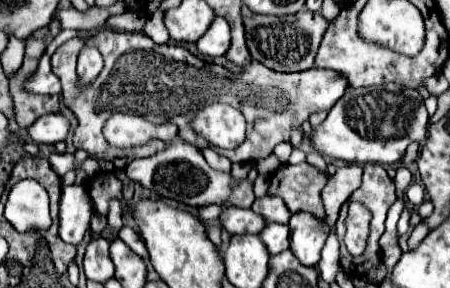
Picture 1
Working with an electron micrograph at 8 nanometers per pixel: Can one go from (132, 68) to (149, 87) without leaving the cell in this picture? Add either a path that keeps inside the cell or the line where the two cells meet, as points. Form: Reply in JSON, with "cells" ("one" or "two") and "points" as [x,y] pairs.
{"cells":"one","points":[[144,78]]}

